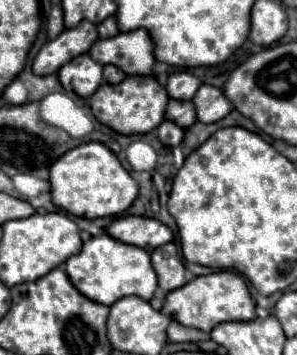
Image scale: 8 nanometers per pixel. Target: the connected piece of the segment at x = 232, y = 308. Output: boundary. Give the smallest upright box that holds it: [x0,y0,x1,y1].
[161,271,255,333]

